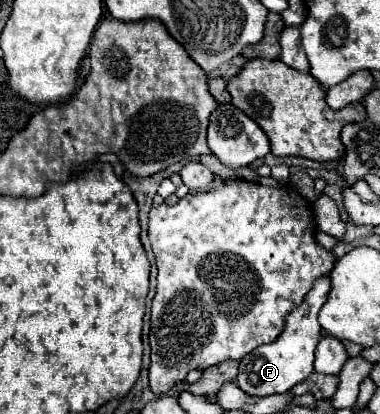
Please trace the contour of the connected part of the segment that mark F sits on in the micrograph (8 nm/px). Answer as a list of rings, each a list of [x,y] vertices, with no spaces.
[[[325,276],[323,280],[317,280],[313,290],[303,302],[303,308],[297,308],[287,316],[287,326],[275,342],[261,344],[259,348],[255,348],[255,352],[249,352],[247,356],[243,356],[239,364],[239,374],[237,374],[237,384],[243,392],[251,396],[285,394],[313,372],[315,348],[321,338],[321,324],[317,320],[317,314],[325,304],[327,292],[329,292],[329,276]]]

